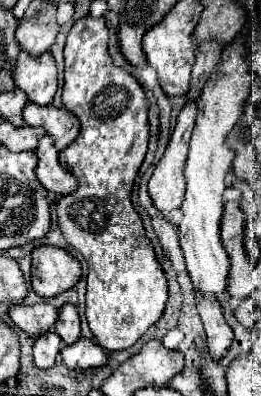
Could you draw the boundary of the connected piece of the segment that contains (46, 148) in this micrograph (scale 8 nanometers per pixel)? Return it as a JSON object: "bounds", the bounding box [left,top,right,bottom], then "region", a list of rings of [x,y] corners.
{"bounds":[37,136,77,196],"region":[[[43,136],[39,140],[39,146],[37,146],[37,156],[39,156],[39,164],[37,164],[37,180],[53,194],[57,196],[65,196],[65,194],[71,194],[75,192],[77,188],[77,180],[73,178],[73,174],[63,168],[59,164],[59,158],[57,158],[57,150],[53,146],[53,140],[51,136]]]}

